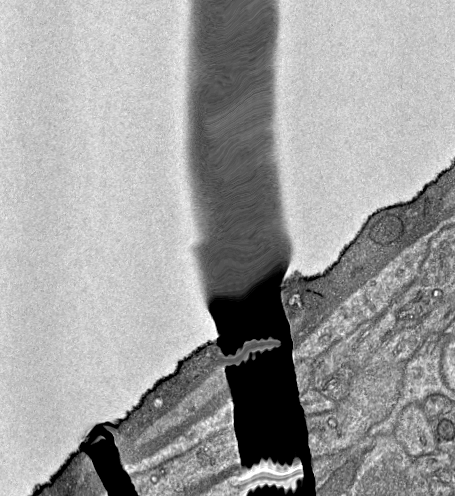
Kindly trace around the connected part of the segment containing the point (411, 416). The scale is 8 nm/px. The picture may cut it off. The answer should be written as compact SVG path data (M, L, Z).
M409 404L403 409L393 435L414 458L438 451L431 420L426 416L421 404Z

